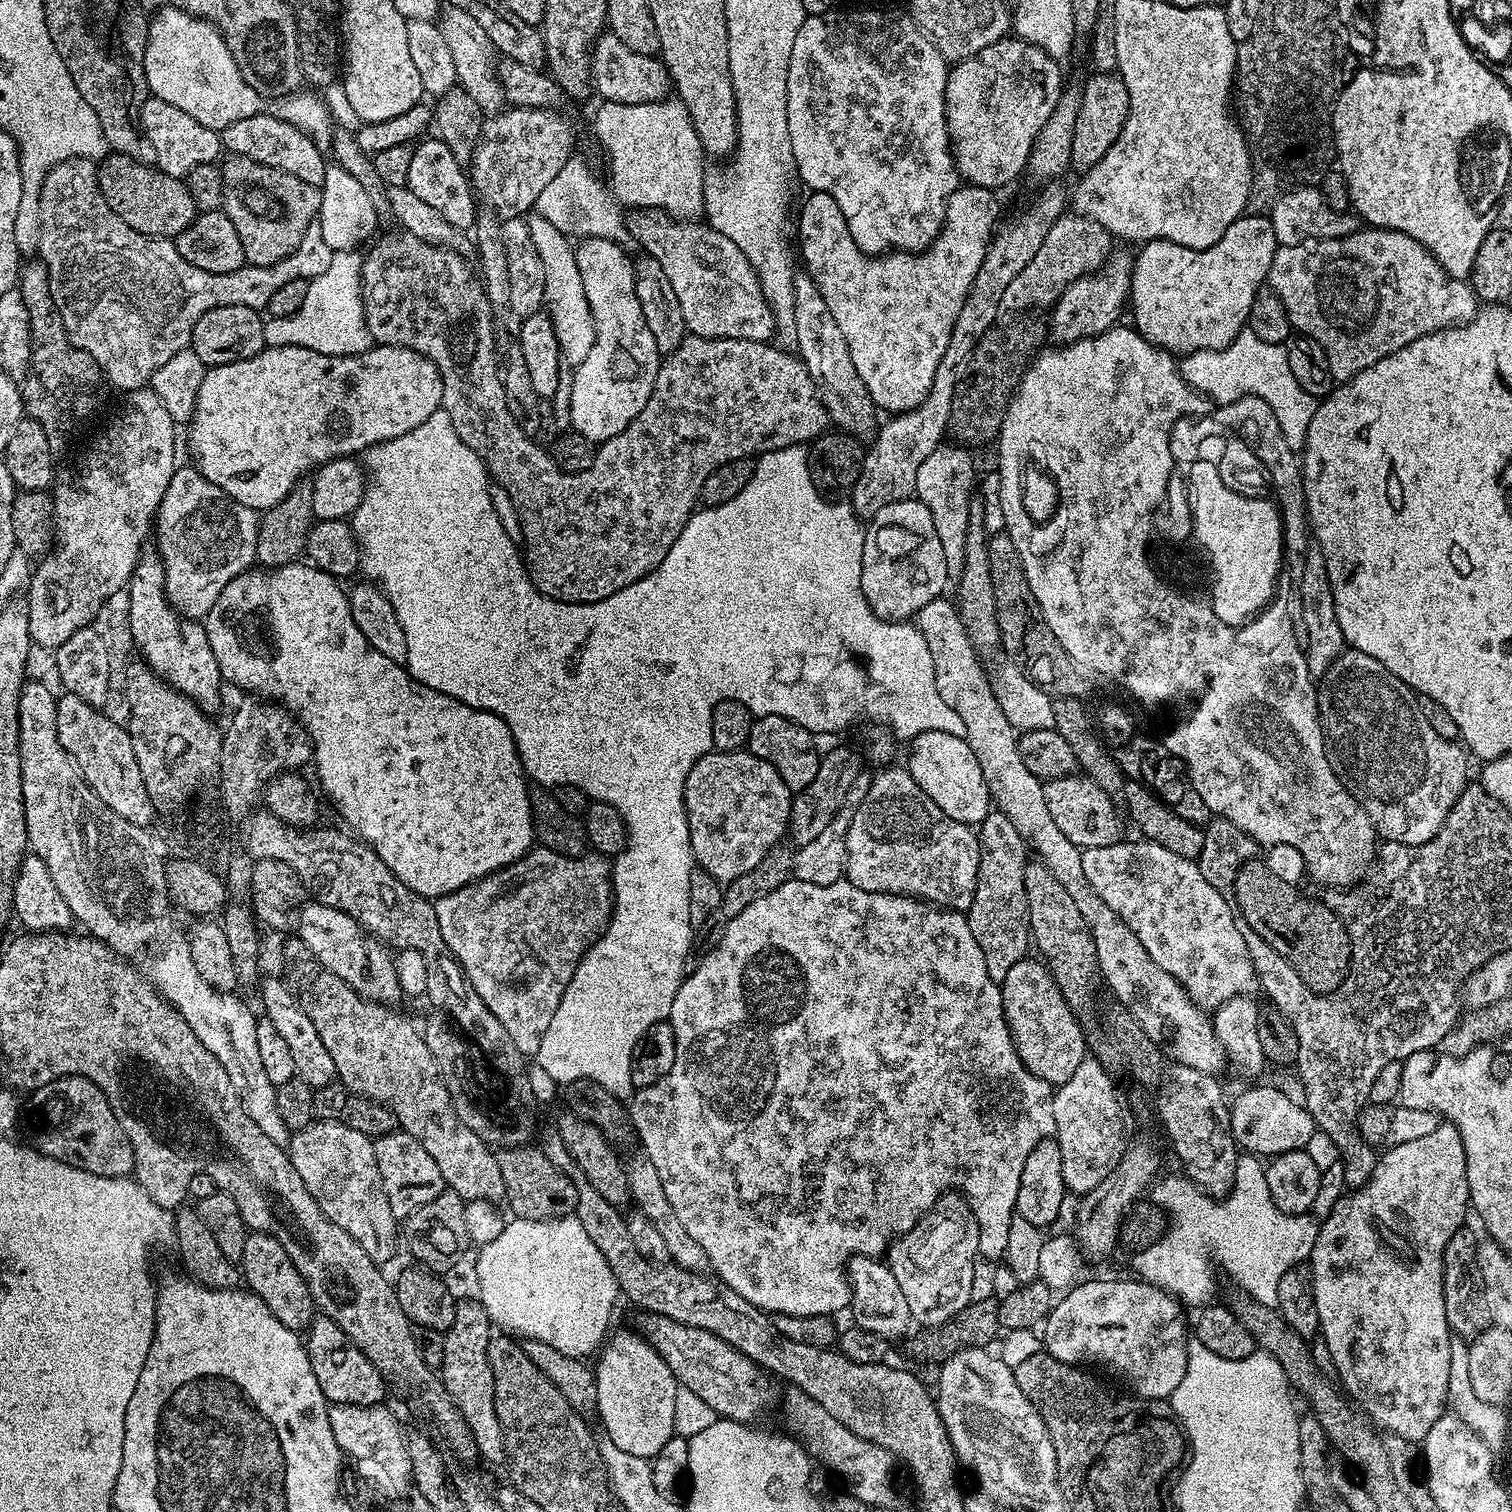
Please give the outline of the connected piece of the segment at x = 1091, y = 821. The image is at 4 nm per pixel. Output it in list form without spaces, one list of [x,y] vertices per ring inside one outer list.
[[[1073,774],[1054,778],[1044,784],[1046,807],[1050,810],[1050,818],[1058,825],[1058,830],[1070,838],[1081,850],[1098,846],[1114,846],[1121,843],[1120,816],[1116,813],[1117,801],[1106,794],[1106,790],[1092,781],[1091,776]]]

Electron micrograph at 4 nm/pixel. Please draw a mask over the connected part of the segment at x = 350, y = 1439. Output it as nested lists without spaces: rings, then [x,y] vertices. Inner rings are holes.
[[[334,1404],[328,1409],[328,1417],[330,1430],[334,1430],[334,1442],[338,1442],[341,1453],[347,1459],[349,1456],[356,1463],[355,1475],[369,1485],[377,1484],[384,1491],[381,1493],[389,1500],[403,1501],[413,1491],[406,1432],[405,1429],[400,1429],[399,1418],[388,1409],[388,1406]]]

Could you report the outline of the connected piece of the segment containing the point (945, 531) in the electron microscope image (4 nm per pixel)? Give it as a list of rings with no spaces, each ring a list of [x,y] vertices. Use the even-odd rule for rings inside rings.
[[[941,443],[918,466],[918,482],[914,493],[915,499],[921,500],[930,510],[930,518],[934,518],[934,530],[938,530],[938,542],[942,542],[942,554],[946,558],[949,577],[959,577],[964,565],[964,544],[966,542],[966,526],[970,518],[970,502],[974,499],[972,479],[976,476],[976,468],[972,465],[973,453],[959,443]]]

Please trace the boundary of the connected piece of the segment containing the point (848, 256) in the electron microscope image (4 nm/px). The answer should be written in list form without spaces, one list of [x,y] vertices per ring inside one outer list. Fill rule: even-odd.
[[[975,186],[957,188],[954,194],[948,196],[944,226],[930,247],[925,248],[923,252],[893,250],[878,256],[870,256],[867,252],[863,252],[854,242],[854,238],[850,238],[846,218],[842,218],[842,210],[838,210],[838,202],[834,202],[834,198],[830,198],[830,194],[809,191],[807,195],[804,205],[800,208],[800,256],[804,259],[805,265],[803,264],[803,267],[808,275],[812,277],[818,290],[822,290],[822,298],[826,298],[826,306],[830,306],[830,314],[834,314],[834,322],[838,322],[838,327],[842,329],[842,334],[846,338],[846,346],[850,346],[850,358],[854,358],[854,370],[858,370],[858,378],[862,378],[862,382],[866,382],[866,390],[881,413],[895,414],[914,410],[926,398],[926,394],[930,394],[930,386],[934,382],[934,370],[938,370],[938,362],[942,362],[942,354],[946,354],[946,346],[950,346],[950,334],[954,330],[954,322],[958,322],[958,310],[962,310],[962,302],[966,302],[966,294],[970,294],[970,286],[986,258],[988,246],[992,243],[993,235],[997,231],[997,193],[991,188],[977,188]]]

